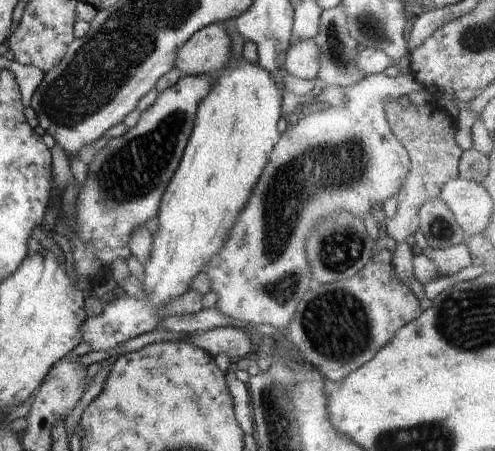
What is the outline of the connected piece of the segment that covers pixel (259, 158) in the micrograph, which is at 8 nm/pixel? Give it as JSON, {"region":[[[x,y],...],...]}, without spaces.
{"region":[[[232,57],[226,70],[216,75],[215,83],[208,96],[203,98],[198,105],[188,144],[178,168],[162,195],[156,216],[158,230],[151,234],[151,253],[143,264],[145,272],[141,280],[145,292],[143,297],[133,297],[118,292],[110,302],[105,300],[101,314],[87,316],[79,326],[81,342],[88,344],[91,351],[114,350],[136,336],[142,336],[146,332],[159,328],[164,318],[159,315],[158,310],[190,291],[194,279],[202,272],[209,260],[221,248],[224,248],[231,228],[248,202],[262,171],[266,168],[272,149],[281,137],[276,124],[282,118],[283,93],[271,74],[268,74],[268,71],[264,70],[258,62],[252,64],[243,57],[239,62]]]}

